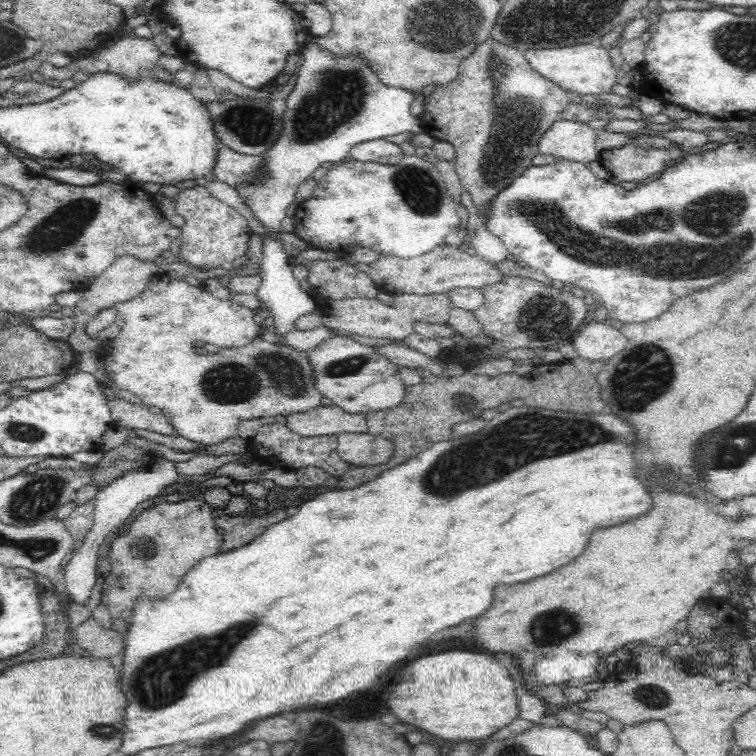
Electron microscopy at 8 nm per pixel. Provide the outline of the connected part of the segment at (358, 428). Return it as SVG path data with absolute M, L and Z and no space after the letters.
M334 404L320 405L303 413L289 414L285 422L292 432L306 437L367 432L365 415L346 412Z

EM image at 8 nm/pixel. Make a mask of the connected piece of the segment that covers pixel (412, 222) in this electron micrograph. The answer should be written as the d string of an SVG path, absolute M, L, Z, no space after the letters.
M405 156L394 166L374 162L342 162L333 166L319 181L311 196L297 205L292 232L309 244L310 248L352 254L357 248L371 248L376 252L400 258L414 258L442 245L448 234L454 234L461 222L455 200L448 194L444 179L432 162L418 156Z

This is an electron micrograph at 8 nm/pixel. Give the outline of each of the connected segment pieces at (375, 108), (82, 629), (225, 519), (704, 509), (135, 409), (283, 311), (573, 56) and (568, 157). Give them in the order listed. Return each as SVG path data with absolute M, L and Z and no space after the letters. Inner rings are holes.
M307 44L300 53L301 62L297 69L296 85L285 100L286 109L282 115L283 129L278 142L266 155L266 162L259 181L246 186L237 186L243 201L254 211L258 220L273 232L280 232L280 223L286 217L287 208L296 202L298 186L313 176L314 171L324 162L340 162L349 156L350 150L358 144L378 140L385 136L394 136L403 132L422 133L418 118L410 112L410 104L415 96L396 87L383 86L372 70L364 66L362 60L352 57L334 57L314 44Z
M93 619L82 622L75 630L75 642L85 652L98 658L118 658L126 648L125 632L105 629Z
M274 510L268 516L244 516L222 515L215 519L215 525L223 534L221 552L231 552L242 546L247 546L255 538L266 532L273 524L278 524L289 518L286 510Z
M648 486L648 490L654 502L652 512L622 526L612 526L602 532L596 530L586 550L570 564L524 584L496 586L492 606L472 622L474 642L478 648L509 653L522 648L528 652L538 652L539 656L552 650L574 650L588 654L608 646L618 650L630 642L660 638L672 630L676 622L688 616L688 612L694 608L692 604L698 604L704 598L710 598L714 592L720 592L718 584L722 580L726 558L730 550L740 546L734 546L736 540L728 534L726 526L732 524L724 524L724 518L720 518L710 504L706 506L690 494L672 494L668 490L658 490L658 486Z
M109 399L111 420L124 428L143 428L144 430L160 433L164 436L178 435L176 429L162 414L153 414L146 408L131 404L123 399Z
M268 237L262 239L263 254L261 255L260 264L262 282L257 290L257 296L262 302L263 307L267 307L270 315L273 317L275 332L277 334L284 334L284 332L294 330L294 322L302 314L315 310L317 303L313 299L312 292L306 292L302 289L299 280L294 277L292 260L284 253L282 245L278 241L274 241L274 239L268 239Z
M598 43L530 50L524 52L530 63L530 67L538 72L544 79L550 80L564 91L576 92L576 94L608 94L617 84L616 70L612 66L608 47Z
M557 120L540 137L539 154L550 154L554 158L586 165L599 158L595 148L598 131L587 123L571 120Z

